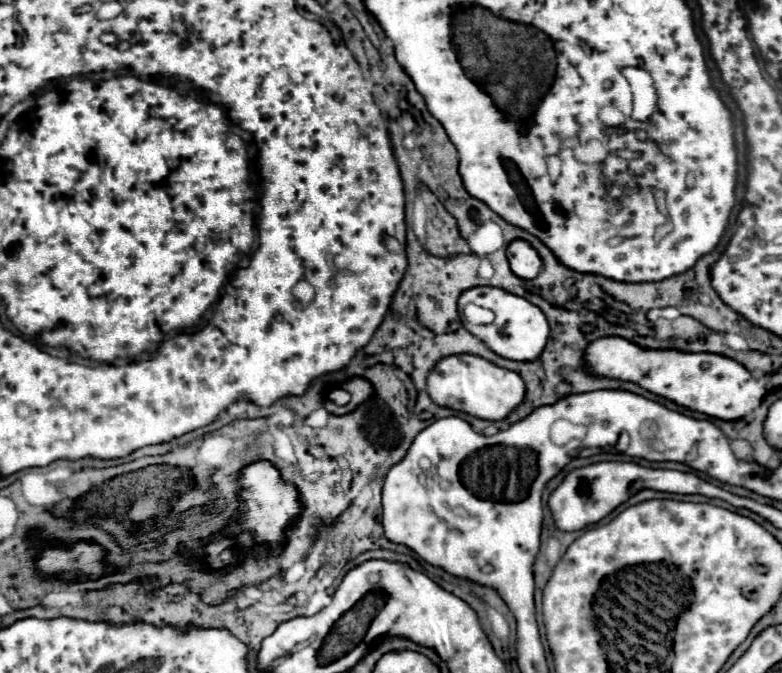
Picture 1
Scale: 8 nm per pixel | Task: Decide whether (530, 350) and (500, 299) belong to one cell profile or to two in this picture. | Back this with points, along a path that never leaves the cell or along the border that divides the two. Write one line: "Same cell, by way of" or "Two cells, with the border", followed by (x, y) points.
Same cell, by way of (517, 324)

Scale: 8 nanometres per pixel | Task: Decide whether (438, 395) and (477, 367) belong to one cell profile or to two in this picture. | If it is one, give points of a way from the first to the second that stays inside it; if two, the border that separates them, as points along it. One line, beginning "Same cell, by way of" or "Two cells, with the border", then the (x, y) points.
Same cell, by way of (477, 368)

